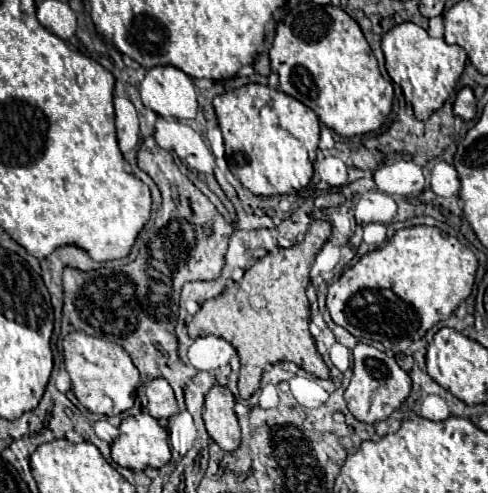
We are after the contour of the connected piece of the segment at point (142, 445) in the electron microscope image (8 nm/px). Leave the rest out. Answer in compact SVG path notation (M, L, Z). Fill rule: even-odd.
M145 412L129 416L121 422L119 432L119 438L111 444L111 458L119 466L145 470L161 468L171 460L167 430L153 416Z

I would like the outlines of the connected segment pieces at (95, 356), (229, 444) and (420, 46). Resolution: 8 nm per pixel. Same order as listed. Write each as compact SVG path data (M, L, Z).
M71 332L63 340L63 358L71 376L73 394L89 412L117 416L133 406L139 384L139 370L133 366L129 354L119 344L99 340L83 332Z
M215 384L205 396L203 420L209 436L223 450L237 450L241 444L241 430L233 406L235 406L235 398L225 386Z
M403 22L383 34L381 50L391 80L403 88L405 100L413 106L419 120L427 120L445 104L467 62L467 52L461 46L449 46L443 38L429 36L425 28L413 22Z

